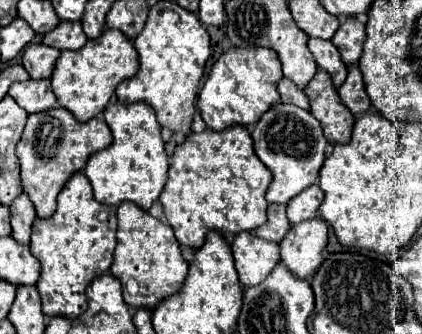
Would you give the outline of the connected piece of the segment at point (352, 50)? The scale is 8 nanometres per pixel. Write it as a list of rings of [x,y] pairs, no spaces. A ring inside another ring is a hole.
[[[359,17],[341,19],[341,25],[331,41],[339,49],[345,65],[357,63],[365,43],[365,23]]]

